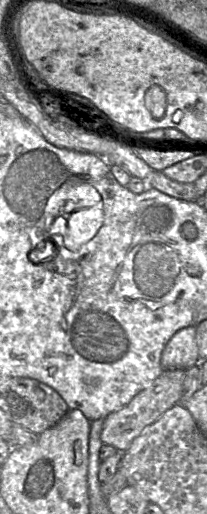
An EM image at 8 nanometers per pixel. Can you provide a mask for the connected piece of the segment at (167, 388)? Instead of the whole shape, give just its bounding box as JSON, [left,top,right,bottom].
[100,369,186,452]

